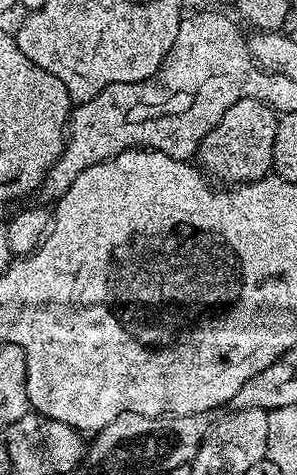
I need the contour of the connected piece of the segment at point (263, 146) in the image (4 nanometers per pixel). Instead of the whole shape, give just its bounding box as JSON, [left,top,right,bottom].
[195,99,279,185]

